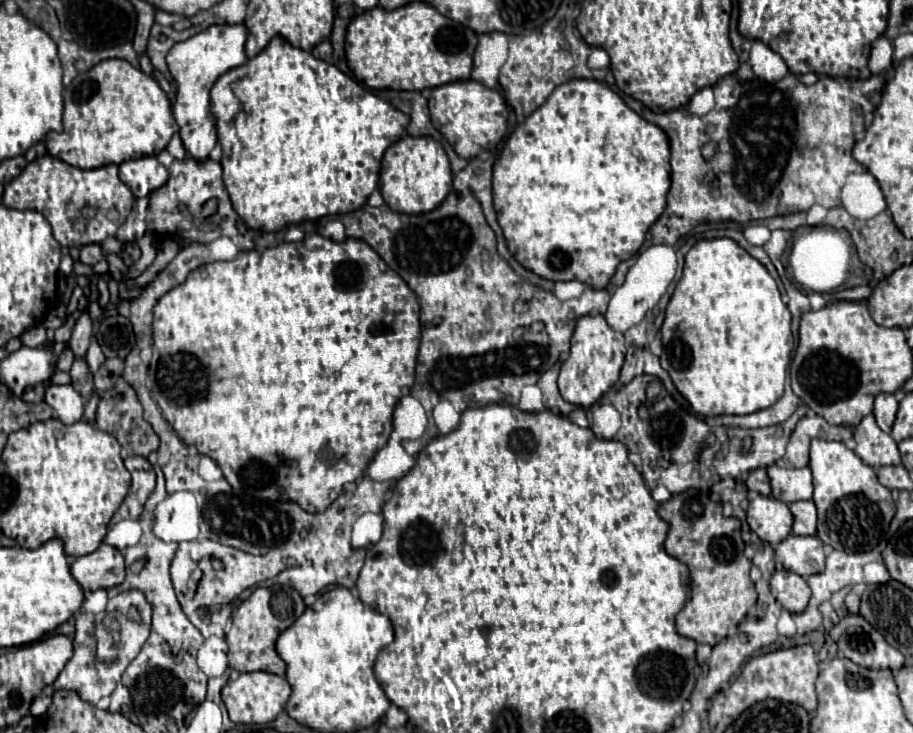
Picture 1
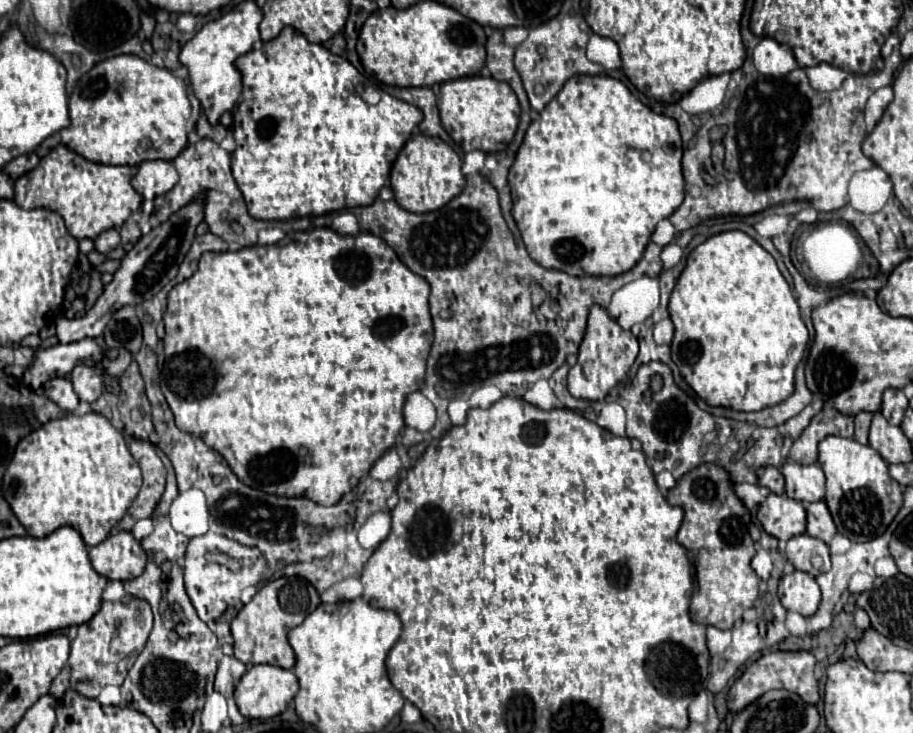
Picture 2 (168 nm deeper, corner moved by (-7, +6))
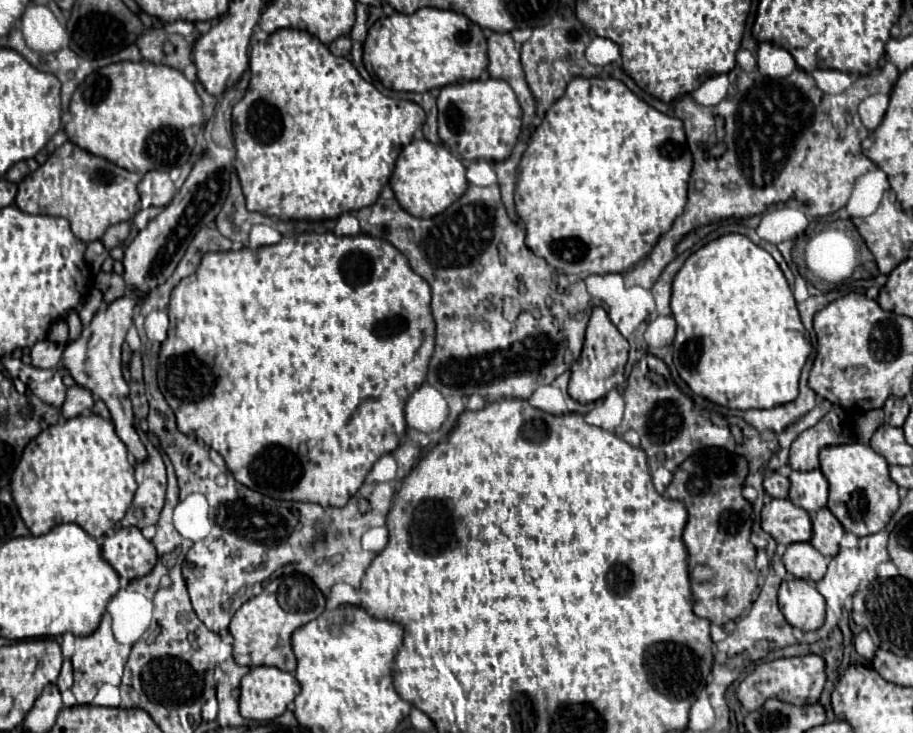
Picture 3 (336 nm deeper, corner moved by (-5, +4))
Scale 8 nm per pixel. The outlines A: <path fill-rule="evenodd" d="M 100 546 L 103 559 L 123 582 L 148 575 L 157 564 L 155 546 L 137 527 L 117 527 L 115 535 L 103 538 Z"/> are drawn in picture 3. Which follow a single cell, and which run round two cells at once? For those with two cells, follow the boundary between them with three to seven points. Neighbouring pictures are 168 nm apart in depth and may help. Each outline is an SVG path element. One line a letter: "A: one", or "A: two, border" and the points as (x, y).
A: one

